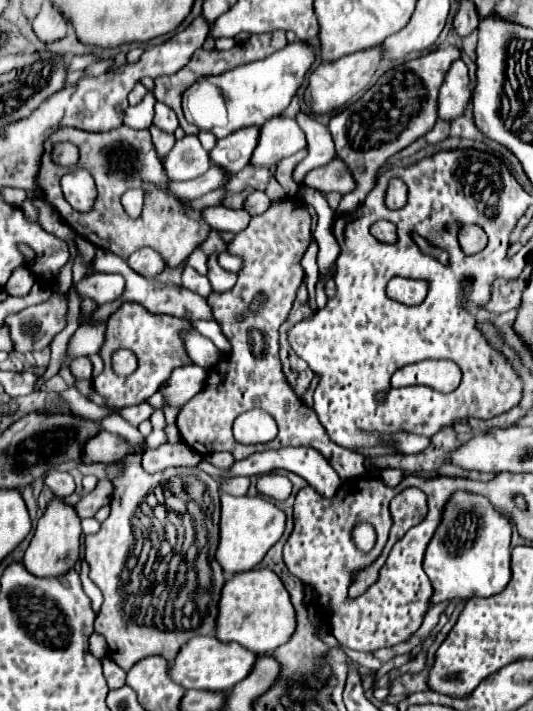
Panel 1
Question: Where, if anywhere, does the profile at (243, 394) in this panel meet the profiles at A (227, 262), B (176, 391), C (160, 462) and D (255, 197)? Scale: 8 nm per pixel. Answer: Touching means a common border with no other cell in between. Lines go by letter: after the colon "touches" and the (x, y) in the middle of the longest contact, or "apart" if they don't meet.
A: touches (237, 257)
B: touches (197, 392)
C: touches (192, 447)
D: touches (263, 212)

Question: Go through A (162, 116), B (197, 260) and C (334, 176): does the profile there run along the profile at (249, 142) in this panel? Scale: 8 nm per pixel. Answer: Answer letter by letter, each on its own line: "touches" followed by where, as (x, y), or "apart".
A: apart
B: apart
C: apart

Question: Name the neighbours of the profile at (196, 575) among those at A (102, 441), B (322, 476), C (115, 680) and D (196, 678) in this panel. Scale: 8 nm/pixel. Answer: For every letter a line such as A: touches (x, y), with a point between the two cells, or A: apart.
A: touches (122, 438)
B: touches (211, 476)
C: touches (116, 663)
D: touches (187, 642)

